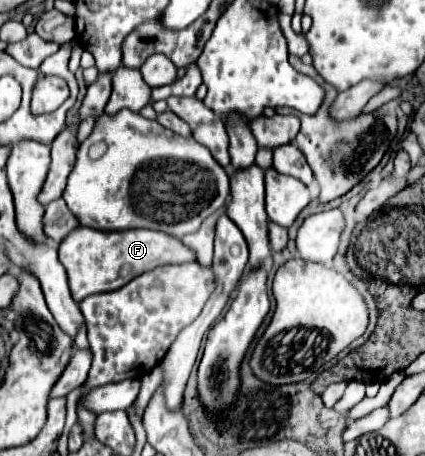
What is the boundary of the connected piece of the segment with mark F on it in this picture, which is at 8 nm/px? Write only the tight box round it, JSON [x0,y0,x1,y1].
[58,228,194,302]

